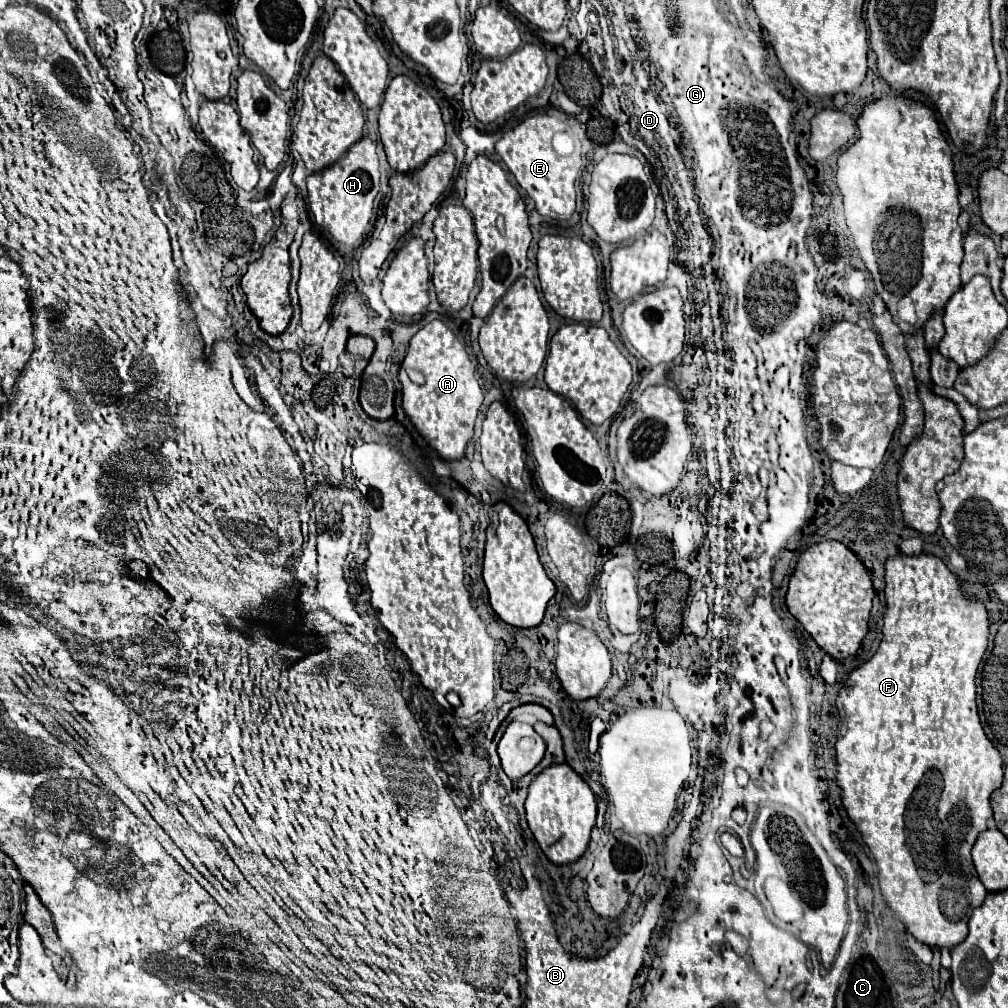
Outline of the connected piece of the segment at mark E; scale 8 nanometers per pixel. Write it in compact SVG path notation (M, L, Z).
M538 113L524 119L514 129L506 131L504 137L496 143L496 153L502 157L506 167L512 171L520 187L534 199L536 211L544 217L566 221L576 209L576 177L582 167L580 151L572 155L558 155L552 147L552 137L558 131L566 131L568 125L552 115Z

